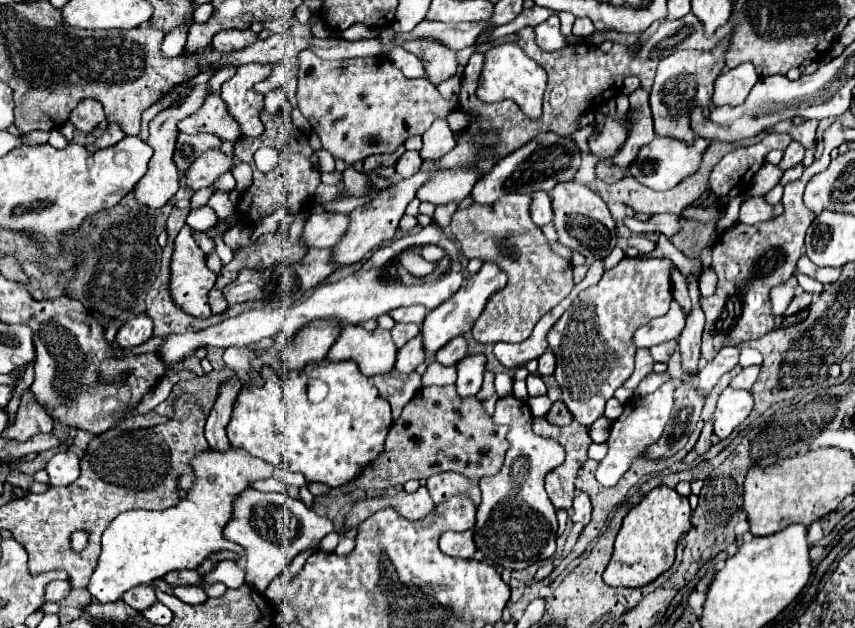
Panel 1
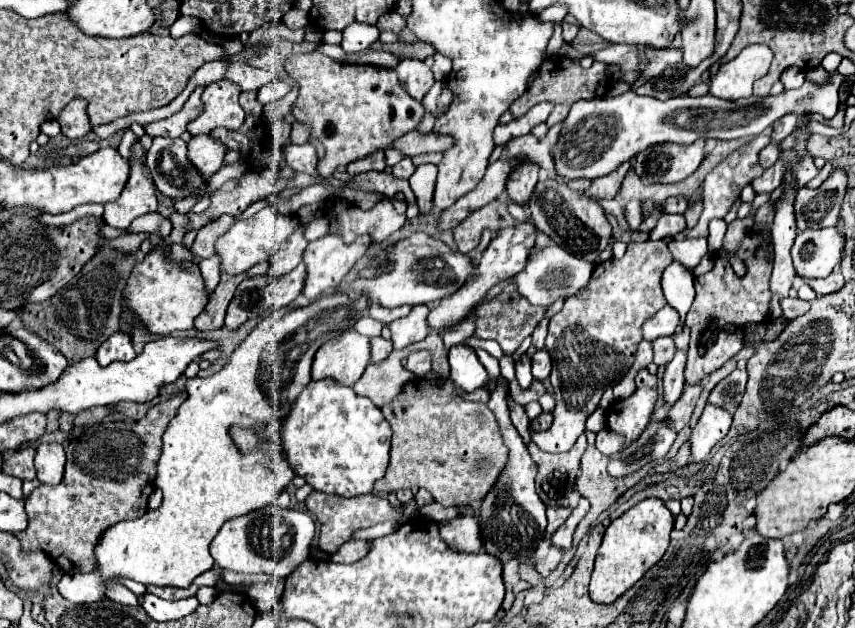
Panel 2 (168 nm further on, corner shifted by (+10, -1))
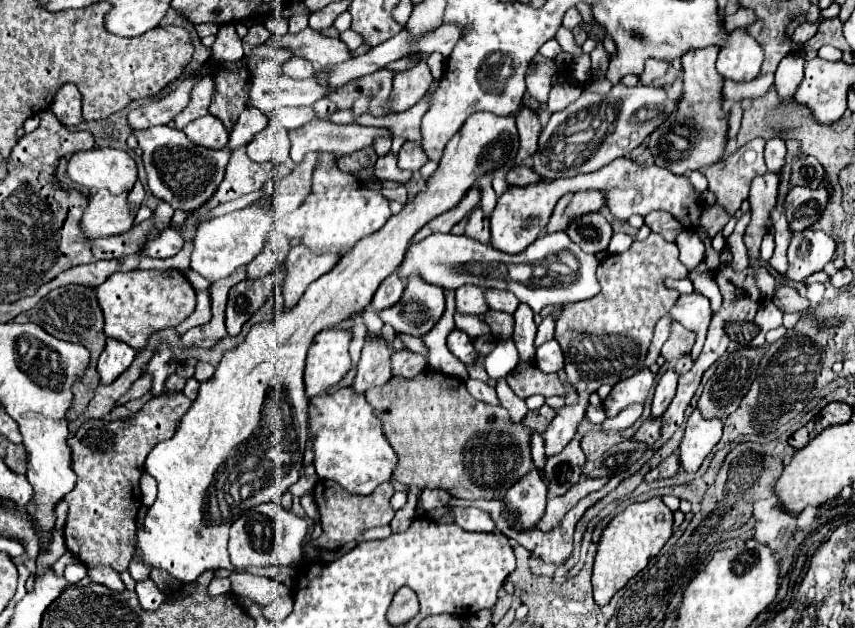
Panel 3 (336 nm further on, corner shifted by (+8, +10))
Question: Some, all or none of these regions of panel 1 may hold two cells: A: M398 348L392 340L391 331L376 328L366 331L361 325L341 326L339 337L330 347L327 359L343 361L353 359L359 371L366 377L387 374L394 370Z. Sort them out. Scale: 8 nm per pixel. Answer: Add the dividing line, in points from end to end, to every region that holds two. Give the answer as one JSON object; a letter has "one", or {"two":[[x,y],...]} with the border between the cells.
{"A":"one"}

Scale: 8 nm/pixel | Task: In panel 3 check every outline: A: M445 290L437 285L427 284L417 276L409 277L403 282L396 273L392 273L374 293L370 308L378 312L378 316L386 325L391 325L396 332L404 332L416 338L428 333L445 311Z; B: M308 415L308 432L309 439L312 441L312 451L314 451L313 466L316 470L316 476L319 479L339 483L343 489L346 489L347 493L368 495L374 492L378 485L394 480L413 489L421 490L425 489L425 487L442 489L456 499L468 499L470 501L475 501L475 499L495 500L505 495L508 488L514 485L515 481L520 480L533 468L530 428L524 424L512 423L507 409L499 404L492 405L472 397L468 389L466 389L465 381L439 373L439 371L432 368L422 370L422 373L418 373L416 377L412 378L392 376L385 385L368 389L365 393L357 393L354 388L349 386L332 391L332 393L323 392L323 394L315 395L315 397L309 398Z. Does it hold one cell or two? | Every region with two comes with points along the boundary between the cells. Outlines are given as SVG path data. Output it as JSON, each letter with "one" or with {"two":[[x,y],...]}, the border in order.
{"A":{"two":[[406,283],[398,302],[378,312]]},"B":{"two":[[365,393],[365,398],[381,420],[385,438],[396,456],[391,479]]}}

